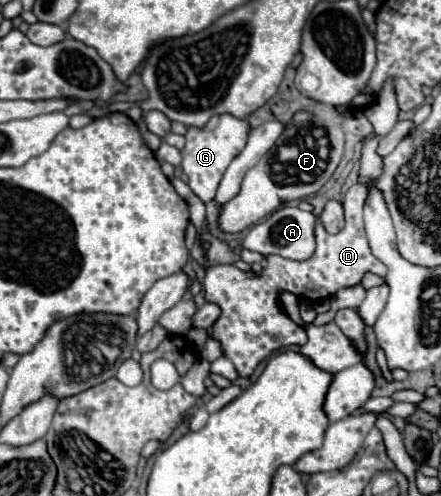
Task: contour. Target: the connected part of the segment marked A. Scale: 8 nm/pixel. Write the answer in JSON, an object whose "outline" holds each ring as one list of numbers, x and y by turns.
{"outline":[[282,207,276,213,272,213,268,219,262,223,254,225,248,235,244,237,244,249,262,253,262,255,280,255,286,259,296,259,296,261,306,261,314,255,316,241,314,241,314,225,316,225,316,215,306,213,298,207]]}

